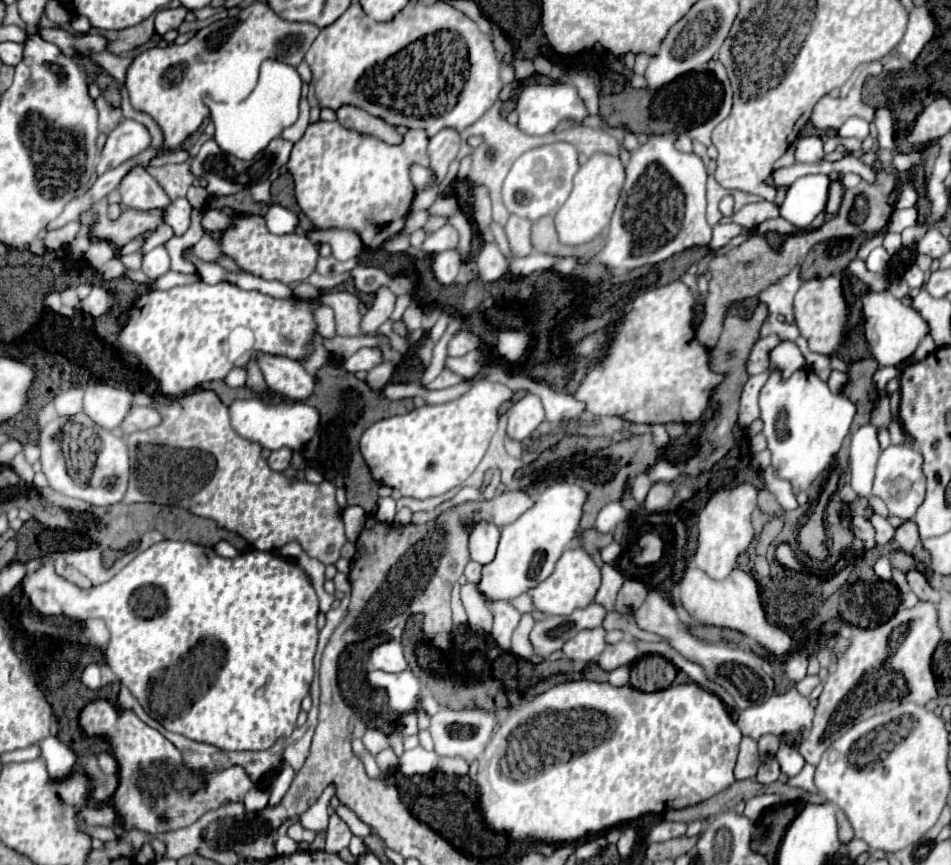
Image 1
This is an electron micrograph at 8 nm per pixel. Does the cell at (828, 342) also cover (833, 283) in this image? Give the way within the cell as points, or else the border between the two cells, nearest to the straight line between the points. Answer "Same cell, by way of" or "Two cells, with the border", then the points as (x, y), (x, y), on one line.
Same cell, by way of (831, 340)

